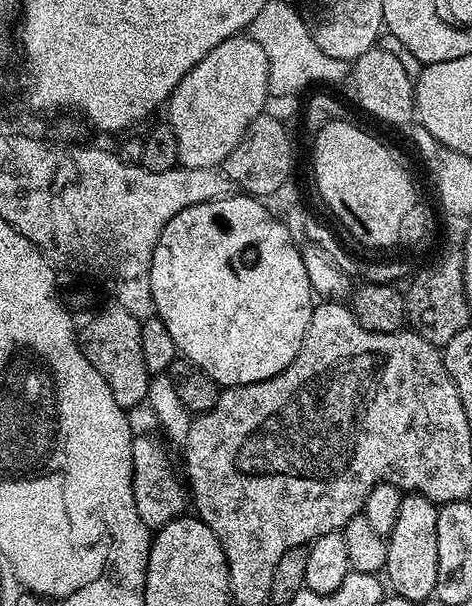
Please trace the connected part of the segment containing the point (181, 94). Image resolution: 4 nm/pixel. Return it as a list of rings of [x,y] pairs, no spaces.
[[[249,35],[226,37],[208,55],[192,67],[168,102],[168,124],[176,133],[178,165],[181,167],[221,166],[224,159],[240,143],[248,123],[267,108],[269,57],[263,47]]]

